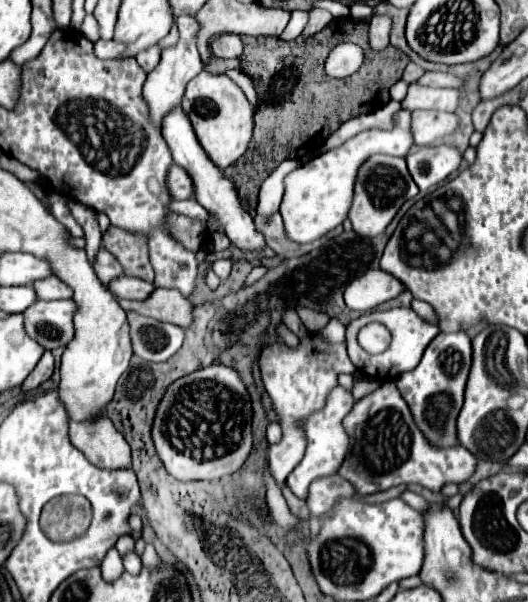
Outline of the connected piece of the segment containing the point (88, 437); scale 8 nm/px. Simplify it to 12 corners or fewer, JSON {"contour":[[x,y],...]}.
{"contour":[[106,415],[68,417],[70,443],[102,469],[130,467],[130,445]]}

